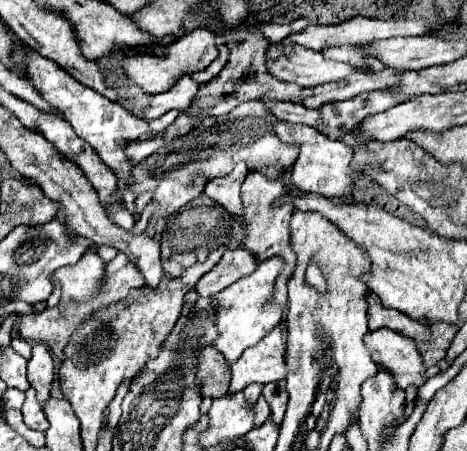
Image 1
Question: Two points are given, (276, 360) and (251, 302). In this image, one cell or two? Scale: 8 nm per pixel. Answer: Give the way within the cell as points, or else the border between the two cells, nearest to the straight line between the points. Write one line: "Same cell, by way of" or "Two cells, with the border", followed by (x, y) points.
Two cells, with the border (231, 364), (235, 363), (248, 347), (253, 347), (264, 339), (272, 329), (281, 325)

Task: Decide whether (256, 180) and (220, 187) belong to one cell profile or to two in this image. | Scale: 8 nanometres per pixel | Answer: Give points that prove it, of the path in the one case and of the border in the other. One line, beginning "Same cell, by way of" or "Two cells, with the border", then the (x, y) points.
Two cells, with the border (242, 215), (243, 203), (241, 198), (241, 188), (242, 183), (244, 183), (245, 181), (246, 175), (249, 173), (249, 170)

